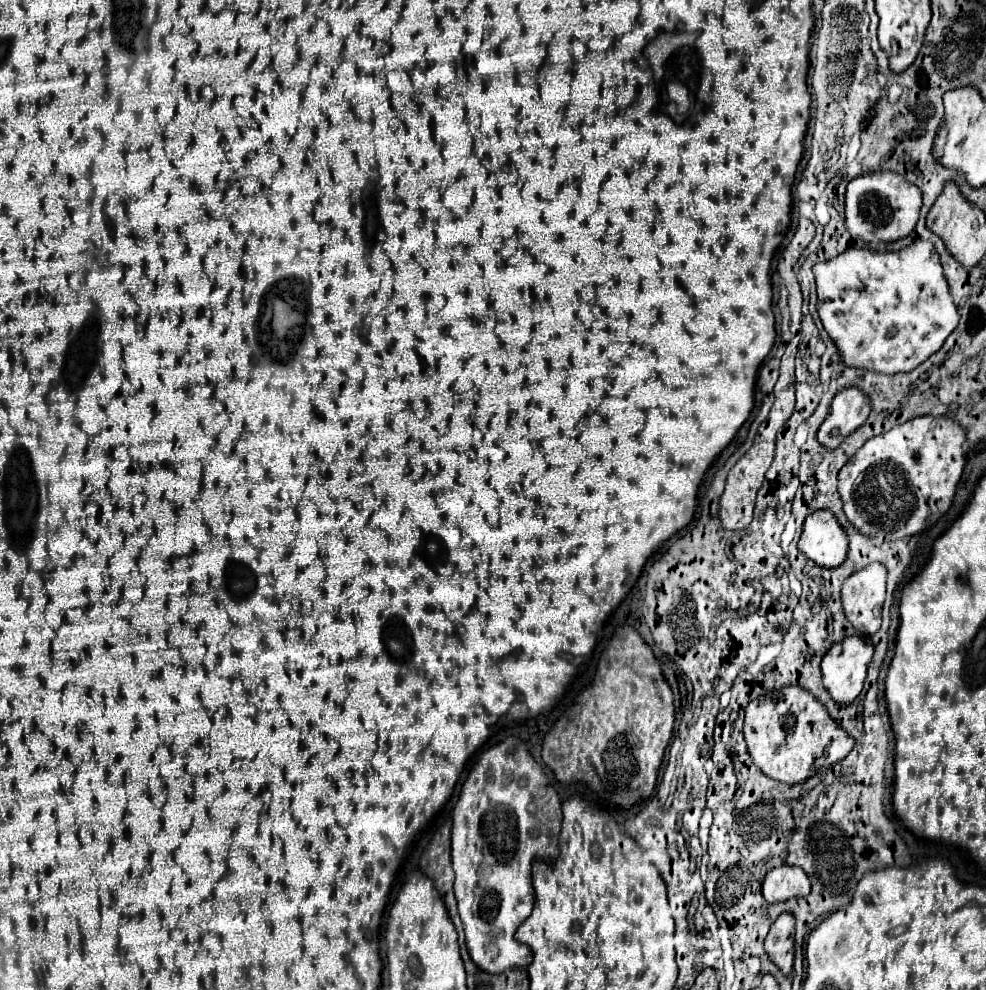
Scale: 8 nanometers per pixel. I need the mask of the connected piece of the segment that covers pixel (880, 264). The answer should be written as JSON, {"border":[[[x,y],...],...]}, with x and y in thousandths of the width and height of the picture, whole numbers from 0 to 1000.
{"border":[[[929,244],[929,248],[915,255],[897,257],[862,251],[840,265],[830,265],[824,275],[830,289],[830,319],[850,352],[852,368],[860,372],[884,374],[897,380],[923,378],[955,352],[957,343],[972,327],[972,315],[961,295],[951,257],[941,244]]]}

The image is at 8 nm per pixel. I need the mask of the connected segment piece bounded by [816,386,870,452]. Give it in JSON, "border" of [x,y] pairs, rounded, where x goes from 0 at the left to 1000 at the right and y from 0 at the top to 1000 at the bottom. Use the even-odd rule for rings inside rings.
{"border":[[[870,392],[852,394],[844,408],[842,418],[830,434],[830,448],[840,457],[848,455],[866,434],[870,434],[882,418],[880,402]]]}

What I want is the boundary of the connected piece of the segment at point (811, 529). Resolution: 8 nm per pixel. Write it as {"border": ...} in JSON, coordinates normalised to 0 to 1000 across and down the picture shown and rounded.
{"border":[[[828,517],[815,527],[809,556],[834,574],[850,574],[860,558],[860,541],[844,517]]]}

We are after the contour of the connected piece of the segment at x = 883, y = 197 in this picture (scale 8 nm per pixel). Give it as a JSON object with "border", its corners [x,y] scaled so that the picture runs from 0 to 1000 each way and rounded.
{"border":[[[884,174],[866,180],[858,190],[858,232],[864,244],[909,244],[919,240],[929,224],[935,208],[933,192],[907,174]]]}

